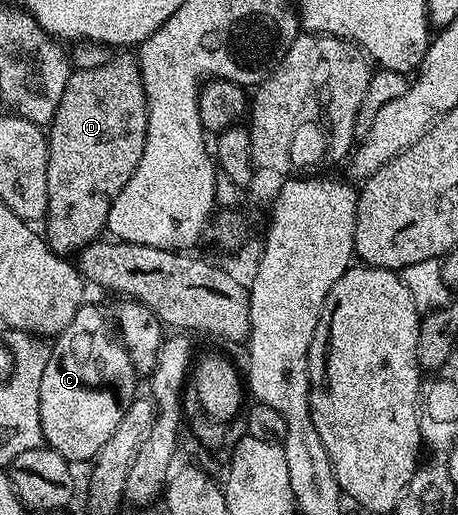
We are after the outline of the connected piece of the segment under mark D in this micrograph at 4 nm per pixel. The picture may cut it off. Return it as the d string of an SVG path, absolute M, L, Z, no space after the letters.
M114 53L111 59L86 67L83 71L71 70L68 85L64 85L64 97L54 114L54 122L49 124L48 138L48 209L44 220L44 238L51 251L63 257L80 253L88 244L106 231L108 213L112 201L128 185L140 157L144 157L148 113L142 70L138 56L134 53Z

